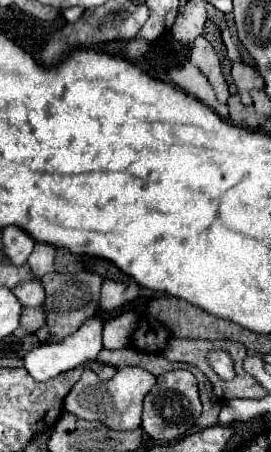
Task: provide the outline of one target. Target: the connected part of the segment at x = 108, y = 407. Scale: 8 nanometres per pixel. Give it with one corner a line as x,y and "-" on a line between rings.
121,367
111,379
103,381
93,371
83,371
81,379
71,387
65,397
65,409
81,419
103,421
111,429
137,429
141,425
141,409
143,397
155,385
155,375
141,367

